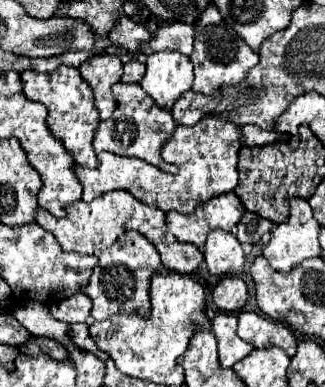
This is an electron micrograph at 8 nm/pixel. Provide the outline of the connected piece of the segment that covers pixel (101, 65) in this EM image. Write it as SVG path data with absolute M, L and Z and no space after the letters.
M93 54L79 66L79 70L95 92L95 106L101 114L101 120L107 120L117 108L111 86L121 80L123 62L115 54Z

